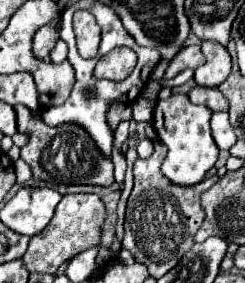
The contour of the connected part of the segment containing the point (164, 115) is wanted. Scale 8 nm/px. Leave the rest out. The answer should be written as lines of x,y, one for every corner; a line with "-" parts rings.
172,93
166,101
158,101
154,107
154,129
158,139
168,147
168,153
162,161
162,175
170,179
170,183
178,183
182,187
190,187
200,183
208,169
214,167
218,159
218,147
210,133
210,117
212,111
202,105
190,103
188,95

